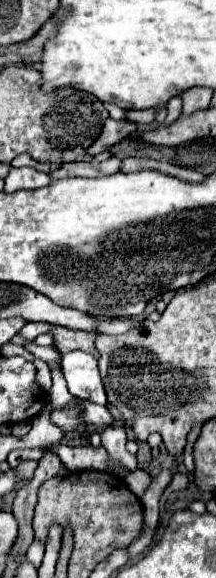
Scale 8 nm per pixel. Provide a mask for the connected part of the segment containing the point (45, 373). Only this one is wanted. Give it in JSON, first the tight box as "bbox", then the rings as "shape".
{"bbox":[33,358,52,394],"shape":[[[35,358],[33,363],[37,369],[36,381],[39,385],[42,385],[40,387],[48,394],[48,390],[52,386],[51,370],[48,367],[48,364],[39,358]]]}

